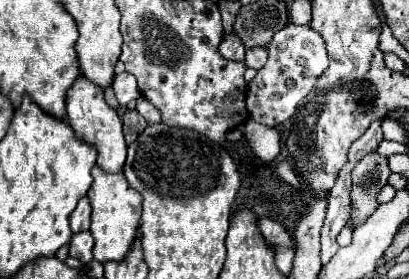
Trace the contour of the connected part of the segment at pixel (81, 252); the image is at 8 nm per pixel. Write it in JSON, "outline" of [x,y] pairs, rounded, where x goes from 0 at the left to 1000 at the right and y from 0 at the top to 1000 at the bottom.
{"outline":[[[220,828],[186,835],[171,864],[171,921],[196,928],[200,943],[220,943],[225,935],[225,885],[230,885],[230,857],[225,857]]]}

